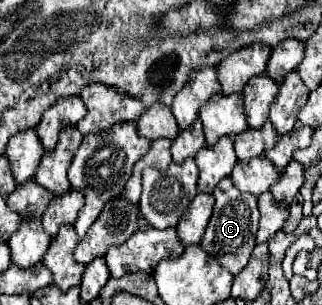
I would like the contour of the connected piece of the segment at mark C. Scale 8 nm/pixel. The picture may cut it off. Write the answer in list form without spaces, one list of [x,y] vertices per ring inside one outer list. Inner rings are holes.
[[[224,178],[218,182],[218,188],[214,190],[214,212],[210,218],[210,224],[202,236],[200,246],[222,266],[226,268],[232,276],[236,276],[242,268],[246,268],[250,254],[256,246],[256,232],[258,232],[258,220],[260,220],[260,212],[258,212],[258,204],[256,198],[250,194],[240,192],[230,178]]]

